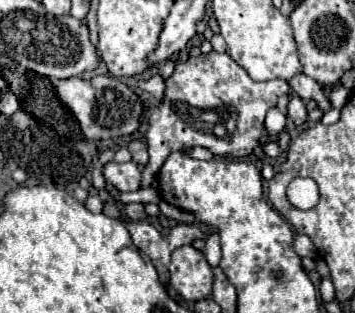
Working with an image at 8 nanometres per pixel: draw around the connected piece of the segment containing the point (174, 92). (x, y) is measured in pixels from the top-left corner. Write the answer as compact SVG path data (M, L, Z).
M215 51L177 63L165 85L165 97L149 119L149 163L143 167L143 187L151 185L153 175L173 151L185 147L199 145L223 159L247 157L259 145L265 113L275 107L279 95L289 93L287 81L253 81L227 53Z

